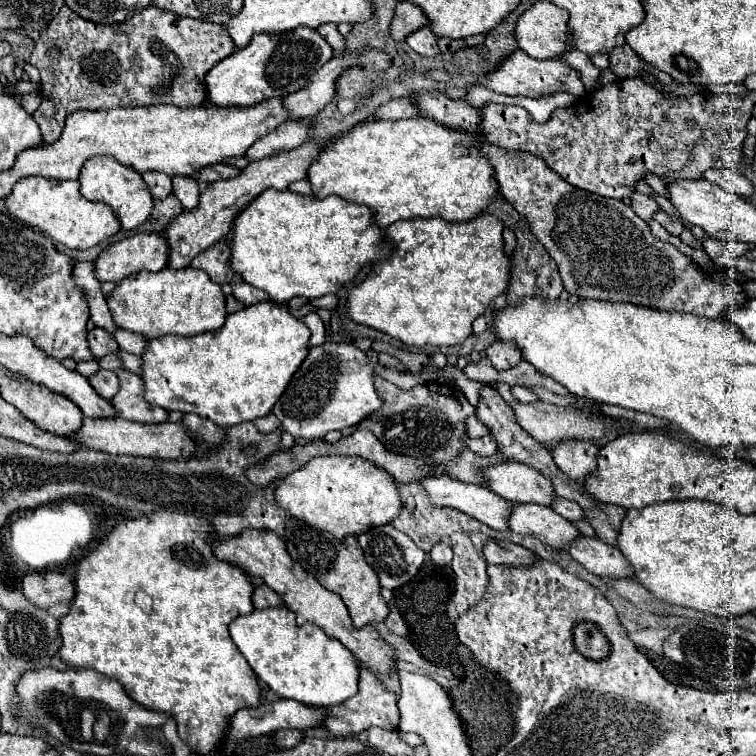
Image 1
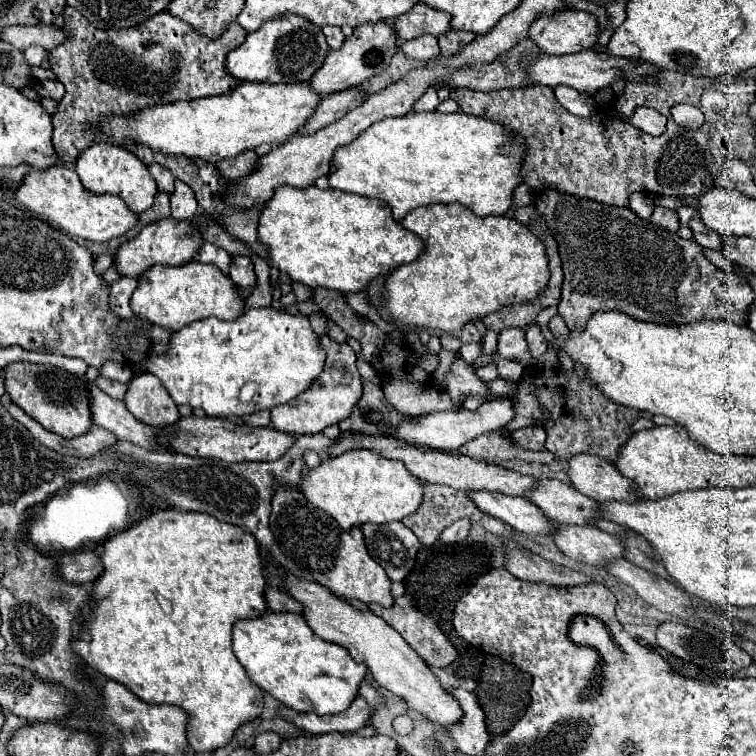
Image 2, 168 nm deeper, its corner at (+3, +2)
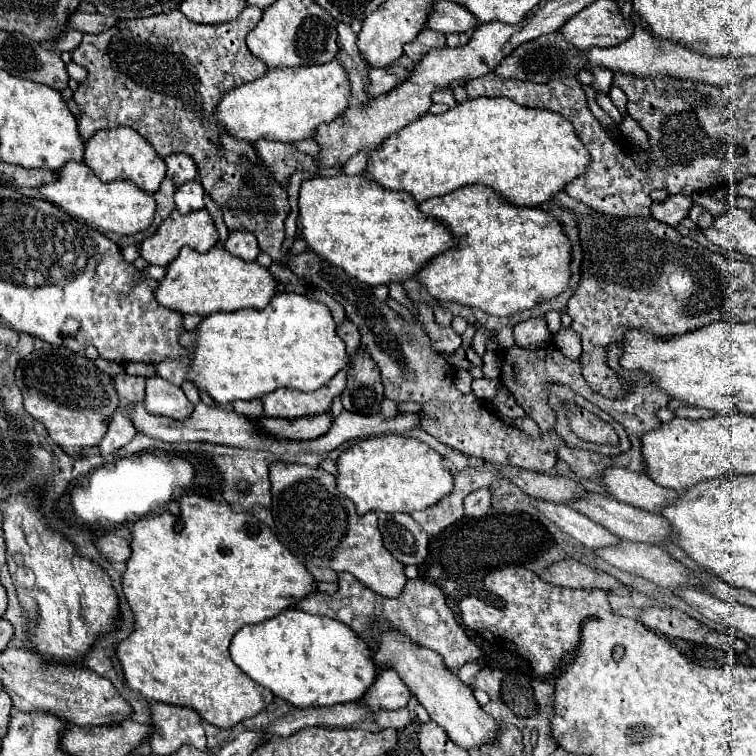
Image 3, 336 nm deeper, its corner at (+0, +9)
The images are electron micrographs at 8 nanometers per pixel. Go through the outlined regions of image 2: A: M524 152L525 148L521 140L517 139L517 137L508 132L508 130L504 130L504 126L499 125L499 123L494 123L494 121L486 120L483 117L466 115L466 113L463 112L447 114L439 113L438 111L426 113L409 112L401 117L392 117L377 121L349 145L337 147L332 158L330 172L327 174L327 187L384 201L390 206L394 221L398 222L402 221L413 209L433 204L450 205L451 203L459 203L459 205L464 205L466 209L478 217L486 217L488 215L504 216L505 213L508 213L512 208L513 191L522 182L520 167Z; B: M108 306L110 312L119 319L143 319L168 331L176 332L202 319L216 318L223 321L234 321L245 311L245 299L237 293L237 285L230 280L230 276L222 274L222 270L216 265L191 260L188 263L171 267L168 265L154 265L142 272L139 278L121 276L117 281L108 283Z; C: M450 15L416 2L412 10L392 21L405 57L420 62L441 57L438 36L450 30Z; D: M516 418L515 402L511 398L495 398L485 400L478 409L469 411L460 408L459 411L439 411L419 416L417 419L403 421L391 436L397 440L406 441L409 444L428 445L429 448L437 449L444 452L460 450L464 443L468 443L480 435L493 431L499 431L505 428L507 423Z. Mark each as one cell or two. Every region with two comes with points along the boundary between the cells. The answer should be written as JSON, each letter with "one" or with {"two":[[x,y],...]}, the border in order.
{"A":"one","B":{"two":[[137,279],[136,286],[128,299],[129,308],[134,316]]},"C":{"two":[[436,37],[433,34],[426,33],[400,43]]},"D":"one"}

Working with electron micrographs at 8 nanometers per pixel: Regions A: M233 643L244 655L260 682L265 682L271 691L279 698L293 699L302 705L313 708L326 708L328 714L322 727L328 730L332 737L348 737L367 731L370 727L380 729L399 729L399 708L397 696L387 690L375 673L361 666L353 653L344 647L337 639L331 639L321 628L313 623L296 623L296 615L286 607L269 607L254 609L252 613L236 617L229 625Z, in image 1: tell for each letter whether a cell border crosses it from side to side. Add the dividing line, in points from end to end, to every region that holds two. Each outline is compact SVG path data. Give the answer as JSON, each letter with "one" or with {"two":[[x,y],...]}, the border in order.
{"A":{"two":[[361,666],[357,683],[358,690],[355,694],[342,702],[326,708]]}}

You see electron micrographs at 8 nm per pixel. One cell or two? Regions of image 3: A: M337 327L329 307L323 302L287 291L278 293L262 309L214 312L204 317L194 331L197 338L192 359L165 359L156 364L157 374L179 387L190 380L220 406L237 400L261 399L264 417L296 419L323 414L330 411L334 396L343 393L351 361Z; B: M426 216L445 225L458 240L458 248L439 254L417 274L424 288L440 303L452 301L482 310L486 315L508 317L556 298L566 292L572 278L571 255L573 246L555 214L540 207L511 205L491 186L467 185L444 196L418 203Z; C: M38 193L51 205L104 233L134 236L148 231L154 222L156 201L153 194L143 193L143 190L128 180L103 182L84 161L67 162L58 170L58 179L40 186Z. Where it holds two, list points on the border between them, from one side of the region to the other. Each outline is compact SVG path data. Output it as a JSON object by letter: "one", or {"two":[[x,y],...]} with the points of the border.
{"A":{"two":[[347,369],[341,369],[312,391],[278,387],[260,398]]},"B":"one","C":"one"}

